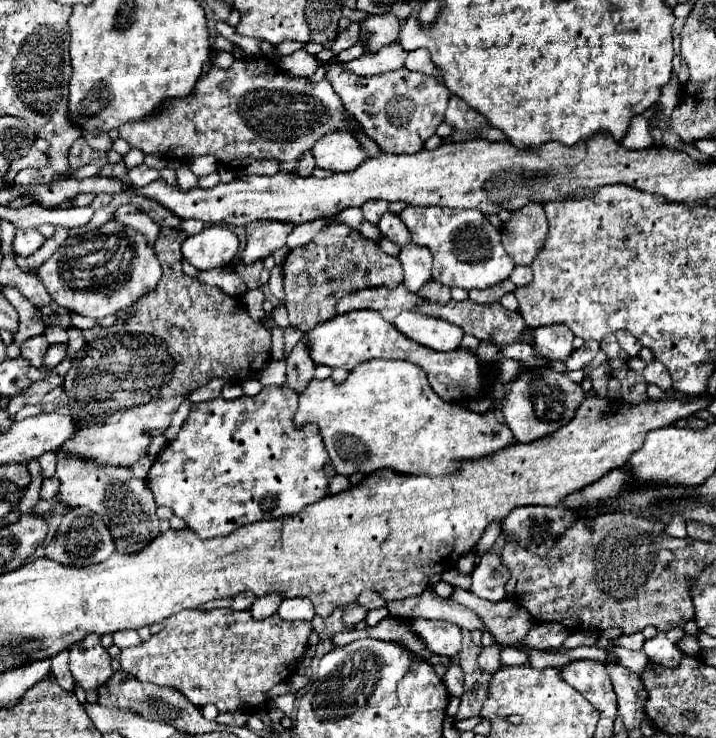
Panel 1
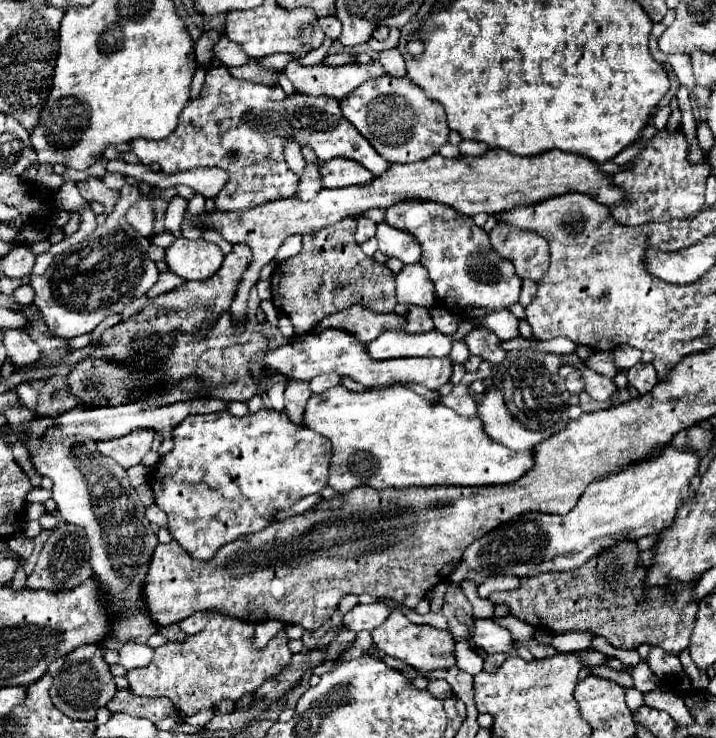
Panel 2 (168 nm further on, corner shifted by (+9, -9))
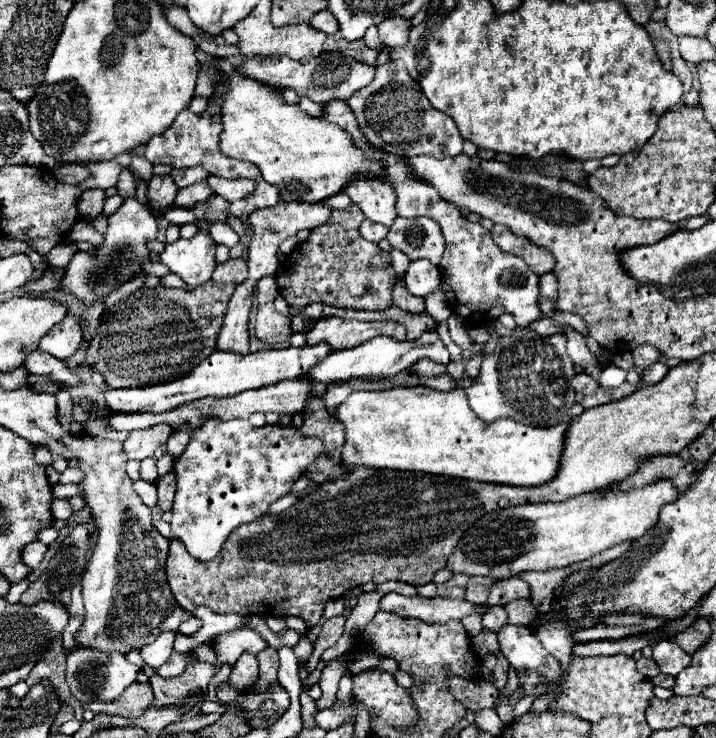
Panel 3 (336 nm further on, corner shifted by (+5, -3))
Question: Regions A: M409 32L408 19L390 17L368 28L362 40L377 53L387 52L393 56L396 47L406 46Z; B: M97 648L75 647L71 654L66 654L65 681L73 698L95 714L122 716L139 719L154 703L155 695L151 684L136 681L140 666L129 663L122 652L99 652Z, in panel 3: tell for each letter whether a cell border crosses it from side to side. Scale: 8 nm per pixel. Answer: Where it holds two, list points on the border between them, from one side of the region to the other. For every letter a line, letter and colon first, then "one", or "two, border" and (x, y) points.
A: two, border (378, 25), (377, 33), (380, 40), (387, 45), (395, 47)
B: two, border (136, 681), (133, 681), (113, 699), (107, 701), (96, 700), (82, 705)

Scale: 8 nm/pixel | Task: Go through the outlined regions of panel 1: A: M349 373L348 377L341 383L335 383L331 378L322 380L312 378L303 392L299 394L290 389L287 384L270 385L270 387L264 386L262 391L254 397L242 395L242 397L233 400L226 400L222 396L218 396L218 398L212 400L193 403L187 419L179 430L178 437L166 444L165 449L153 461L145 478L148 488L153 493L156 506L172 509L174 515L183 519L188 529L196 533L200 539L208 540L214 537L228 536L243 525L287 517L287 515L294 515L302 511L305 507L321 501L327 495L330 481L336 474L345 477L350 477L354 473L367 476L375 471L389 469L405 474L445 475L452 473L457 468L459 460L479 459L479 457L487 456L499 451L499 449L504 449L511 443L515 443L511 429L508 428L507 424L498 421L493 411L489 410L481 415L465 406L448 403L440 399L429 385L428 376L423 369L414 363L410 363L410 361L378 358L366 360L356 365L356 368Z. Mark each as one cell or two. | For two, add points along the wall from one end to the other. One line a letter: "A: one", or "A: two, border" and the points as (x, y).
A: two, border (298, 394), (292, 423), (296, 427), (306, 423), (317, 427), (337, 473)

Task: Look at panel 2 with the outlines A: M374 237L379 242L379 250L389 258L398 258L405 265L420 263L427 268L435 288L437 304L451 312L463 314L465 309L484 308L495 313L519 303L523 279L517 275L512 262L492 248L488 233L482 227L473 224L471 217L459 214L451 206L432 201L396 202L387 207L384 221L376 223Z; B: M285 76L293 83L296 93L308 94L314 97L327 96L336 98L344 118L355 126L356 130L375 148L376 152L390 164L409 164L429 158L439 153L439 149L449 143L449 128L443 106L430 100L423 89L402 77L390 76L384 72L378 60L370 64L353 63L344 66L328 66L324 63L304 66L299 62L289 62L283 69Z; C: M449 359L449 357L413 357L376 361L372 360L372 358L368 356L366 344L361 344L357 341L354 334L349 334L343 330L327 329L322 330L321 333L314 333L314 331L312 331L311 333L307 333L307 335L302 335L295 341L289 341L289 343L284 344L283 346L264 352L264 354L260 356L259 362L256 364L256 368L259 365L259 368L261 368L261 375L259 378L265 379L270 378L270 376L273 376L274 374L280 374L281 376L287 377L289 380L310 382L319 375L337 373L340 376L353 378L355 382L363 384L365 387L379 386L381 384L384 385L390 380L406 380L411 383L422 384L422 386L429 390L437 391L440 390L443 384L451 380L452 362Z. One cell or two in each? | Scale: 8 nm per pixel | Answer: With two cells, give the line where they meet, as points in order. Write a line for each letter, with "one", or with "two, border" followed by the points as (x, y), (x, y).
A: two, border (384, 221), (393, 227), (410, 232), (415, 237), (421, 251), (420, 262)
B: two, border (386, 73), (367, 79), (339, 101)
C: one

